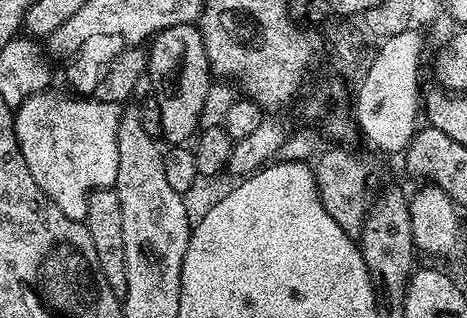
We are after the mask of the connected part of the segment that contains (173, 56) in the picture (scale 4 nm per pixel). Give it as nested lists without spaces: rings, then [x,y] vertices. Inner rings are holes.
[[[179,23],[162,29],[157,35],[152,36],[147,54],[147,74],[156,78],[155,94],[160,100],[162,113],[160,130],[163,138],[168,138],[167,142],[172,145],[187,144],[200,131],[202,109],[206,105],[214,82],[199,26]]]

